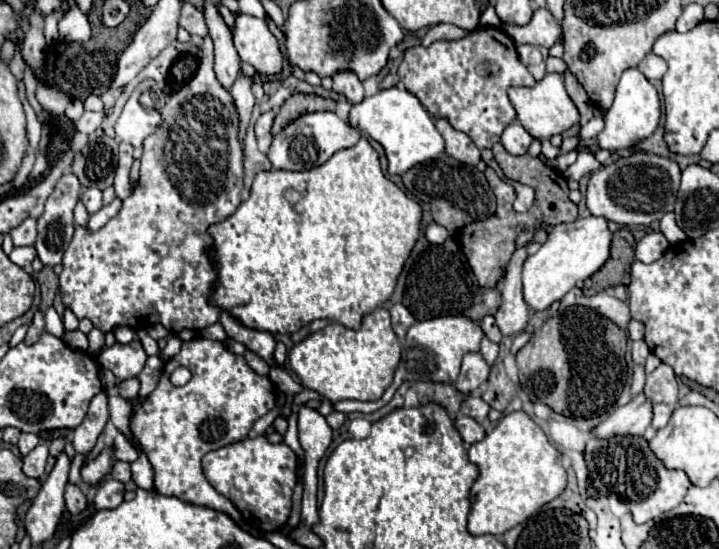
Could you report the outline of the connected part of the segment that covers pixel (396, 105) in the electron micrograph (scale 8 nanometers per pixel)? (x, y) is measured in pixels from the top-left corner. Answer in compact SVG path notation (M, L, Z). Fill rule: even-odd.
M388 88L380 90L370 98L364 98L360 104L352 106L350 118L352 128L368 134L372 140L382 144L386 158L388 158L388 172L390 174L404 174L416 164L426 160L434 160L444 152L444 138L434 126L434 118L430 118L428 110L422 102L410 94L406 88Z

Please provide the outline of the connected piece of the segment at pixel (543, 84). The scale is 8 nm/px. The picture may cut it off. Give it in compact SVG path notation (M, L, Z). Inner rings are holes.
M546 74L540 82L536 82L536 86L532 88L510 88L508 90L510 102L518 112L518 120L520 124L534 136L534 138L550 138L554 134L562 134L568 128L572 128L574 124L578 124L580 114L578 108L574 106L574 102L570 100L566 88L564 88L564 80L560 74Z

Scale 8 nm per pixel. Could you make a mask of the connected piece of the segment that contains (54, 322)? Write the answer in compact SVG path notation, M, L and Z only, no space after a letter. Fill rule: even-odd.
M48 308L48 312L46 312L46 332L54 334L54 336L58 336L58 338L60 338L62 332L64 332L62 320L60 320L60 316L56 314L54 308Z

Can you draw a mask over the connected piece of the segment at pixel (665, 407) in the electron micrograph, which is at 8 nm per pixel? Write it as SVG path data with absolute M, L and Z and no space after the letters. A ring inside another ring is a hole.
M660 364L652 374L648 374L644 394L654 404L652 426L660 430L670 420L670 414L678 408L678 380L674 370L668 364Z

